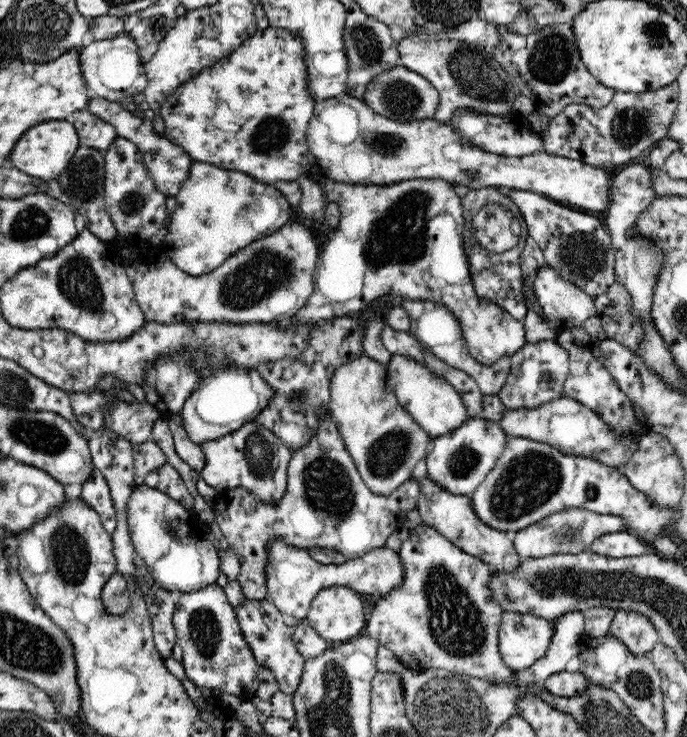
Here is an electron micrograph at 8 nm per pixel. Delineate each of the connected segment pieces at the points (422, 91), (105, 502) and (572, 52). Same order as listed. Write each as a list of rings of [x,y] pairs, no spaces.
[[[398,58],[396,66],[389,71],[381,72],[366,88],[362,98],[370,108],[378,114],[388,116],[392,120],[422,120],[433,118],[438,106],[438,91],[434,85],[422,75],[402,65]]]
[[[92,468],[92,474],[86,482],[82,482],[80,499],[95,510],[99,515],[104,528],[111,533],[116,526],[116,516],[112,499],[110,498],[110,489],[104,475],[96,468]]]
[[[571,23],[540,27],[532,34],[505,30],[501,41],[491,54],[514,79],[521,94],[534,100],[535,110],[553,117],[569,104],[583,104],[595,110],[610,104],[615,90],[596,79],[582,62]]]

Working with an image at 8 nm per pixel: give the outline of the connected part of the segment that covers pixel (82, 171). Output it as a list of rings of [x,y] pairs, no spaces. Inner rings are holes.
[[[83,145],[74,152],[72,160],[68,166],[61,172],[61,189],[63,190],[66,201],[77,213],[83,228],[94,233],[94,236],[102,241],[109,243],[118,238],[116,227],[112,222],[111,216],[106,210],[104,200],[104,182],[105,182],[105,158],[104,152]]]

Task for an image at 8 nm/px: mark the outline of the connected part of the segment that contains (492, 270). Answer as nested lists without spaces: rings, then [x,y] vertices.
[[[481,187],[480,189],[470,189],[461,198],[464,208],[466,222],[466,233],[463,240],[463,251],[466,252],[467,264],[469,265],[472,285],[476,291],[477,298],[481,302],[490,302],[508,312],[514,319],[522,321],[526,317],[525,296],[522,295],[523,271],[520,265],[522,253],[521,242],[525,240],[529,233],[525,231],[526,226],[522,213],[514,202],[510,201],[497,187]]]

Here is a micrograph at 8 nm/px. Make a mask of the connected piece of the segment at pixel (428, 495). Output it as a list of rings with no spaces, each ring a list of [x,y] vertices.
[[[428,477],[419,480],[420,494],[417,509],[423,523],[436,529],[456,547],[461,548],[466,554],[476,557],[486,563],[492,574],[512,574],[517,571],[521,563],[521,557],[515,549],[512,534],[502,533],[482,523],[474,513],[470,496],[453,495],[446,489],[434,485]]]

